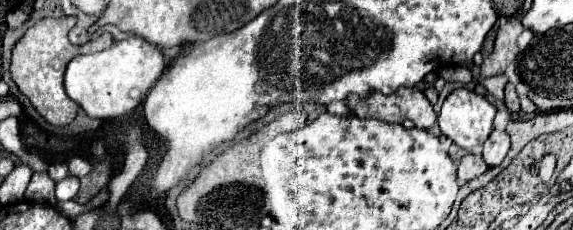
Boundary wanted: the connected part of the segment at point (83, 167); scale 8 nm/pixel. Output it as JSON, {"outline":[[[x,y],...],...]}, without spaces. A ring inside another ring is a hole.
{"outline":[[[74,156],[74,158],[68,162],[68,170],[70,170],[70,174],[72,174],[72,176],[78,176],[78,178],[86,176],[86,174],[90,172],[90,168],[92,168],[92,164],[90,164],[88,160],[80,158],[80,156]]]}

